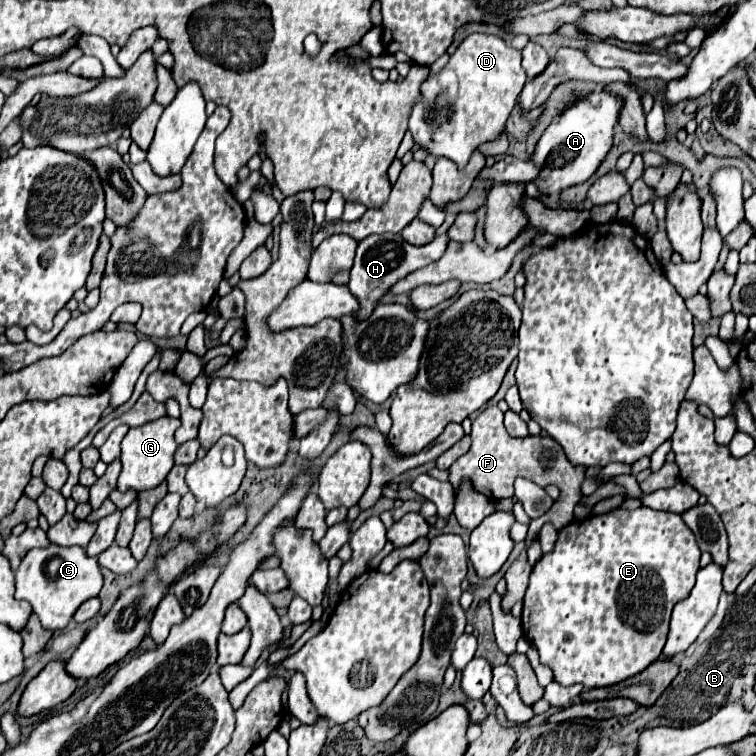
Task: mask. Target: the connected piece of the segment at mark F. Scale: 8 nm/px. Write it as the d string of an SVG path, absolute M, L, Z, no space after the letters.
M486 407L474 421L472 421L472 447L468 453L464 453L460 459L454 461L454 465L450 467L450 483L454 485L454 489L458 491L458 483L462 477L470 477L474 487L484 493L488 499L502 499L502 497L512 497L514 495L514 479L516 477L528 477L534 483L538 483L540 487L546 485L556 485L560 489L560 497L558 501L548 509L548 513L540 519L534 521L530 535L536 537L542 523L552 521L556 529L562 529L564 525L568 525L574 517L572 511L576 507L576 503L582 499L582 483L586 479L586 469L584 467L576 467L568 461L568 457L564 455L564 449L560 447L560 443L556 443L552 437L512 437L508 435L506 427L504 427L504 413L498 407Z

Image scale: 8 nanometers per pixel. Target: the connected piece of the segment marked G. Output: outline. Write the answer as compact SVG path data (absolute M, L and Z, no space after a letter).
M164 415L160 419L154 419L152 423L144 423L142 427L134 427L126 433L122 439L122 473L118 477L118 489L134 489L134 491L146 491L160 485L170 469L174 467L174 451L178 443L174 441L174 431L180 425L180 419L174 419L170 415Z

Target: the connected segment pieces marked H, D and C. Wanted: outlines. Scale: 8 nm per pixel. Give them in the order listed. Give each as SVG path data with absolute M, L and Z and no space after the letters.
M392 233L370 235L370 237L362 239L356 247L356 259L354 259L354 267L350 269L350 281L348 281L348 289L360 301L360 311L356 311L356 317L366 319L372 313L372 309L376 307L376 303L380 301L380 297L392 287L392 283L396 283L398 279L406 277L408 273L440 259L446 249L446 243L448 243L446 235L436 237L432 243L426 243L424 247L412 247L400 235L392 235Z
M468 35L446 67L424 81L424 97L414 105L408 123L414 141L426 147L434 157L448 157L464 169L480 143L492 141L502 133L524 83L526 71L518 49L510 47L498 35Z
M50 545L46 549L32 549L24 555L20 567L16 569L16 593L14 597L16 599L26 599L34 613L40 617L40 623L50 629L50 631L56 631L56 629L64 629L68 625L68 621L72 619L74 611L84 603L88 601L90 597L96 597L102 589L102 583L104 583L104 577L102 577L102 571L100 571L100 565L94 557L88 557L86 549L82 547L56 547L56 545Z

